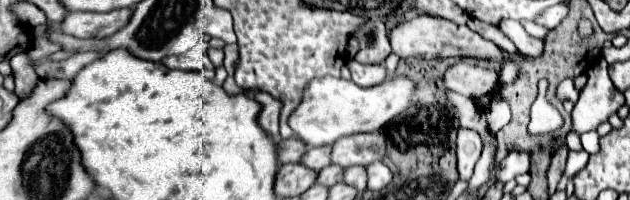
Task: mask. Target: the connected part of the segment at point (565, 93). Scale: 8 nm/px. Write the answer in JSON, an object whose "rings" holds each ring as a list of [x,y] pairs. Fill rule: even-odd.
{"rings":[[[566,78],[557,86],[556,98],[558,98],[560,102],[564,102],[564,100],[570,100],[570,102],[576,103],[578,97],[579,92],[576,92],[573,79]]]}

